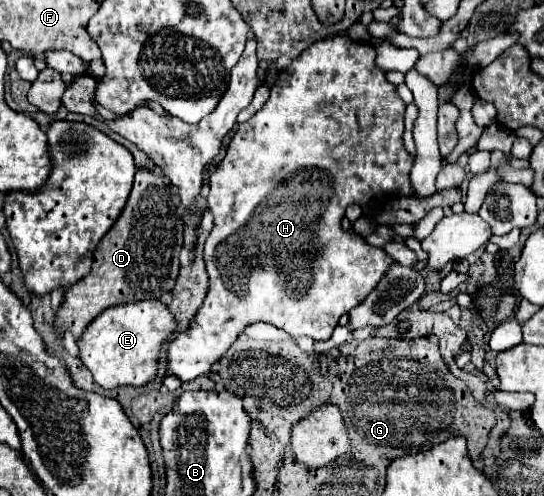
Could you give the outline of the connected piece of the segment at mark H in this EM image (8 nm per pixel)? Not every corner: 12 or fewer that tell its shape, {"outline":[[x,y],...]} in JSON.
{"outline":[[346,35],[278,73],[210,175],[192,381],[248,325],[330,339],[394,259],[406,103]]}

